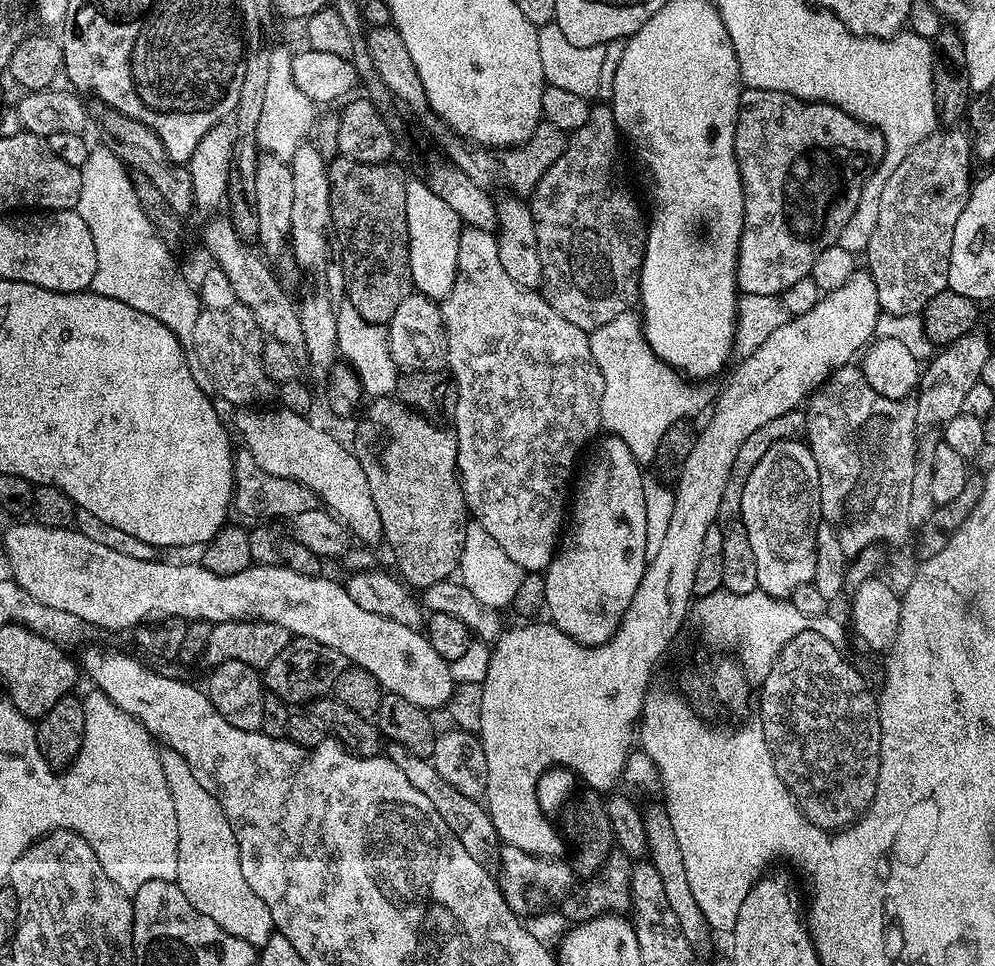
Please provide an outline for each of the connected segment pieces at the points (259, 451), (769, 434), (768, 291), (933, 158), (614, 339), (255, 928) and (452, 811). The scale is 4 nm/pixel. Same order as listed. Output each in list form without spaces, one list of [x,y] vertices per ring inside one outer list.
[[[268,406],[263,410],[240,410],[236,416],[236,428],[240,431],[243,447],[250,450],[254,462],[266,474],[274,474],[278,478],[297,480],[306,486],[317,501],[336,519],[343,522],[346,528],[362,540],[363,545],[380,544],[384,539],[382,518],[378,518],[378,506],[374,506],[374,498],[370,494],[370,485],[366,482],[366,474],[362,474],[362,466],[351,447],[339,444],[328,432],[323,432],[316,424],[311,424],[308,416],[299,416],[279,406]]]
[[[767,424],[746,442],[742,442],[742,447],[738,449],[738,454],[734,458],[734,467],[730,470],[730,479],[726,481],[726,491],[722,493],[722,506],[718,506],[716,523],[720,525],[722,534],[722,582],[723,591],[734,594],[750,594],[758,589],[758,566],[754,566],[754,550],[750,550],[750,538],[746,534],[746,526],[742,522],[740,507],[742,506],[742,486],[746,486],[746,478],[750,478],[750,470],[758,466],[762,454],[770,450],[774,441],[781,439],[782,432],[779,432],[776,424]]]
[[[745,87],[742,92],[740,117],[736,120],[736,161],[744,187],[744,229],[738,246],[736,267],[736,284],[739,291],[743,294],[779,297],[799,279],[811,276],[818,254],[822,254],[822,250],[826,250],[831,244],[837,243],[850,214],[854,214],[854,206],[858,206],[858,198],[864,188],[864,172],[868,172],[868,168],[876,164],[876,156],[880,156],[880,136],[872,136],[872,132],[868,132],[868,128],[860,128],[860,124],[852,124],[846,111],[832,112],[832,107],[828,108],[824,103],[799,100],[796,96],[778,90]]]
[[[944,126],[931,132],[898,166],[894,174],[886,178],[878,202],[878,222],[866,251],[868,264],[866,270],[872,275],[874,290],[878,292],[881,313],[889,316],[915,316],[940,291],[948,288],[948,263],[954,242],[954,226],[958,226],[958,214],[968,201],[970,179],[968,167],[974,164],[972,137],[963,127]]]
[[[629,310],[618,314],[618,318],[606,322],[606,326],[596,328],[588,338],[590,354],[594,354],[594,362],[602,374],[604,389],[600,403],[600,423],[605,433],[622,438],[634,454],[637,464],[647,466],[656,456],[656,451],[661,451],[662,434],[670,430],[670,426],[679,420],[692,418],[695,412],[700,412],[710,404],[708,392],[704,386],[691,388],[689,381],[681,373],[668,364],[664,364],[652,353],[650,346],[644,341],[642,320],[635,311]]]
[[[165,747],[160,761],[162,774],[166,774],[166,786],[170,786],[170,798],[174,798],[174,815],[178,818],[178,874],[175,884],[182,894],[186,894],[190,906],[218,922],[223,932],[262,946],[274,934],[270,910],[266,902],[250,890],[246,878],[242,878],[234,830],[230,830],[230,822],[226,822],[226,814],[222,814],[222,806],[218,806],[218,798],[199,784],[190,766],[186,766],[186,758],[173,748]]]
[[[394,743],[387,745],[386,755],[394,762],[394,766],[398,766],[398,770],[402,770],[402,774],[406,774],[406,782],[410,782],[410,786],[414,786],[414,790],[426,794],[426,798],[430,798],[430,802],[434,802],[434,810],[438,810],[442,822],[446,822],[446,826],[450,826],[454,838],[458,838],[458,842],[462,842],[462,846],[470,854],[470,858],[474,858],[485,866],[491,865],[491,860],[493,863],[497,859],[498,837],[494,830],[494,822],[490,818],[487,807],[480,800],[466,798],[466,794],[454,790],[454,786],[450,786],[450,782],[446,782],[446,778],[442,778],[442,774],[438,774],[431,759],[418,754],[410,754],[410,750]]]

